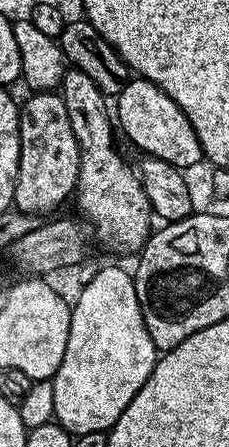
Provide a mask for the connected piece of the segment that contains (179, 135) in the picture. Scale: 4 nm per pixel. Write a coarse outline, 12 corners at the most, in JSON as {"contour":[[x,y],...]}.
{"contour":[[132,78],[119,92],[118,127],[180,170],[204,159],[181,106]]}

